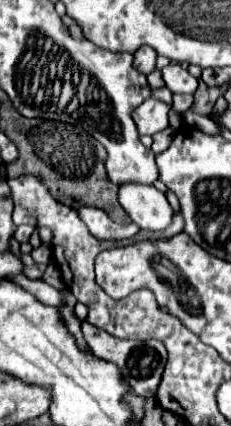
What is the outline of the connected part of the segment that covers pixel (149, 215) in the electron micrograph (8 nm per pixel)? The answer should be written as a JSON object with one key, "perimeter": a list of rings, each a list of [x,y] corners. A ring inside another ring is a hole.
{"perimeter":[[[123,184],[119,186],[119,202],[141,230],[161,232],[173,220],[173,208],[155,186]]]}

